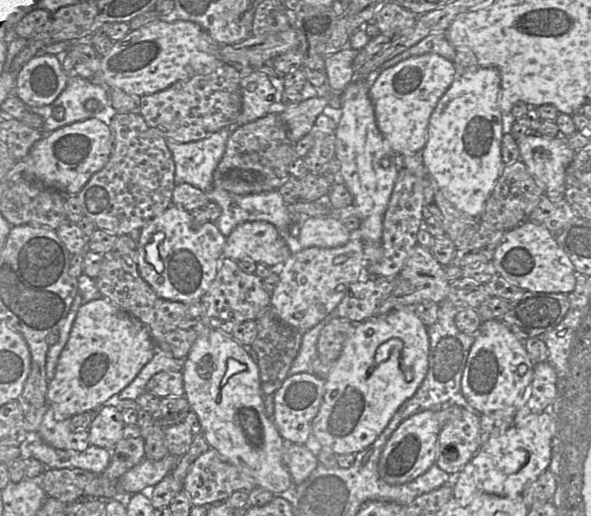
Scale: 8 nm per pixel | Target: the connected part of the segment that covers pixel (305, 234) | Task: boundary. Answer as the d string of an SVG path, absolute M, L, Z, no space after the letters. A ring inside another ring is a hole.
M327 215L307 218L299 228L297 242L301 248L335 248L345 245L350 239L350 232Z

